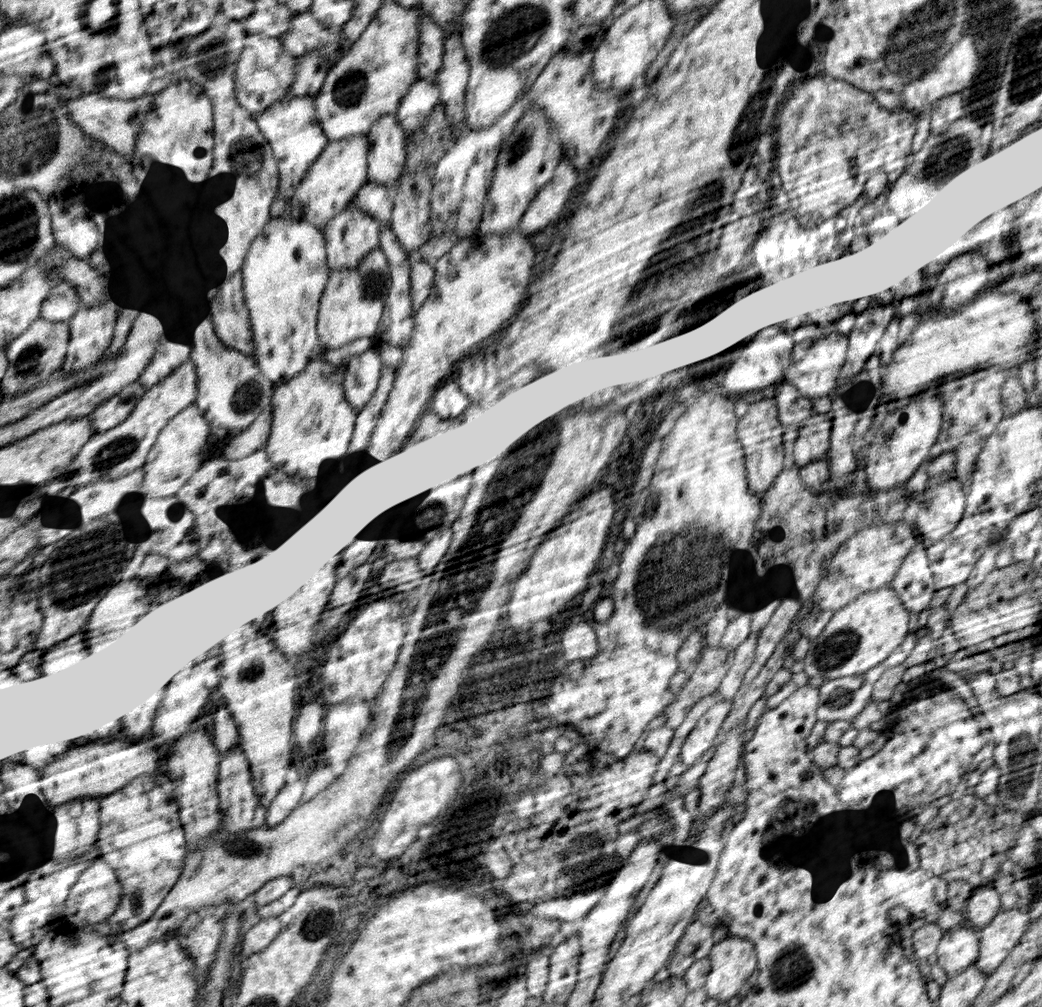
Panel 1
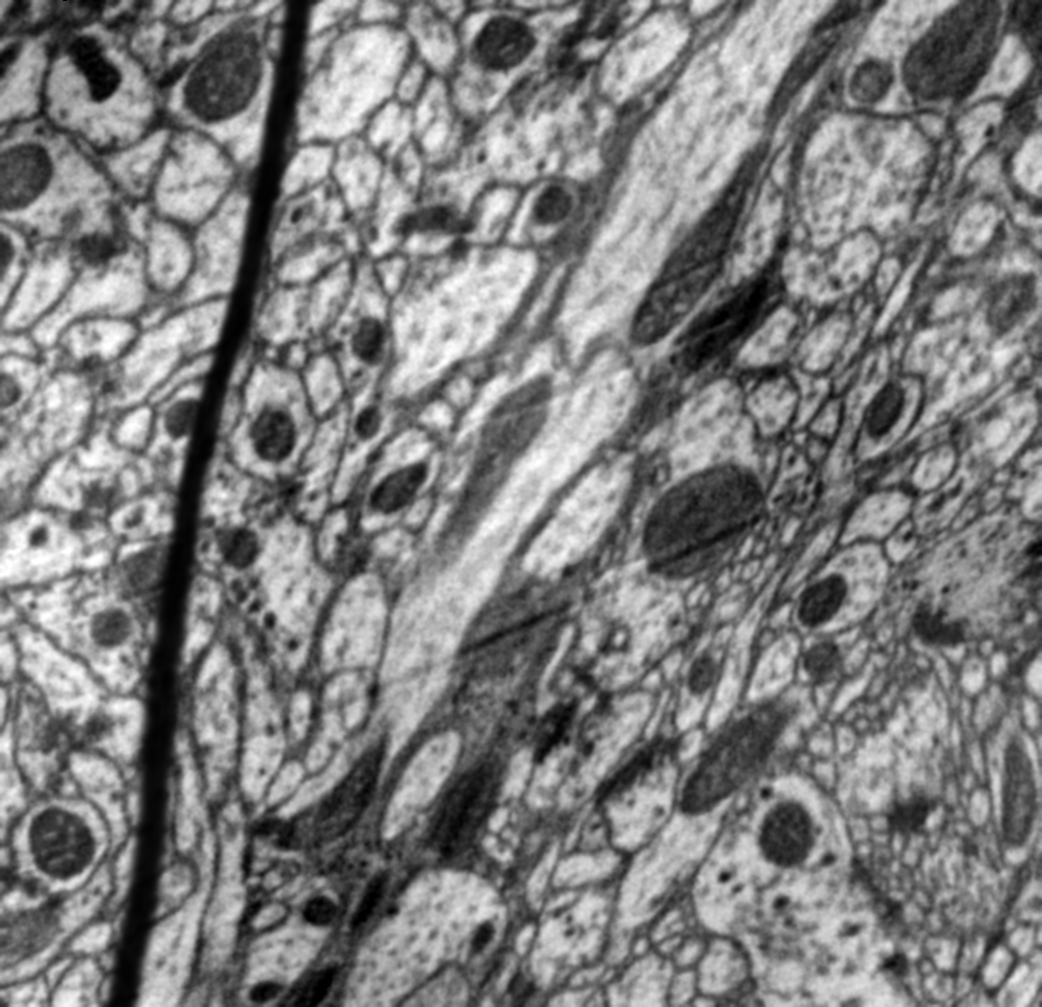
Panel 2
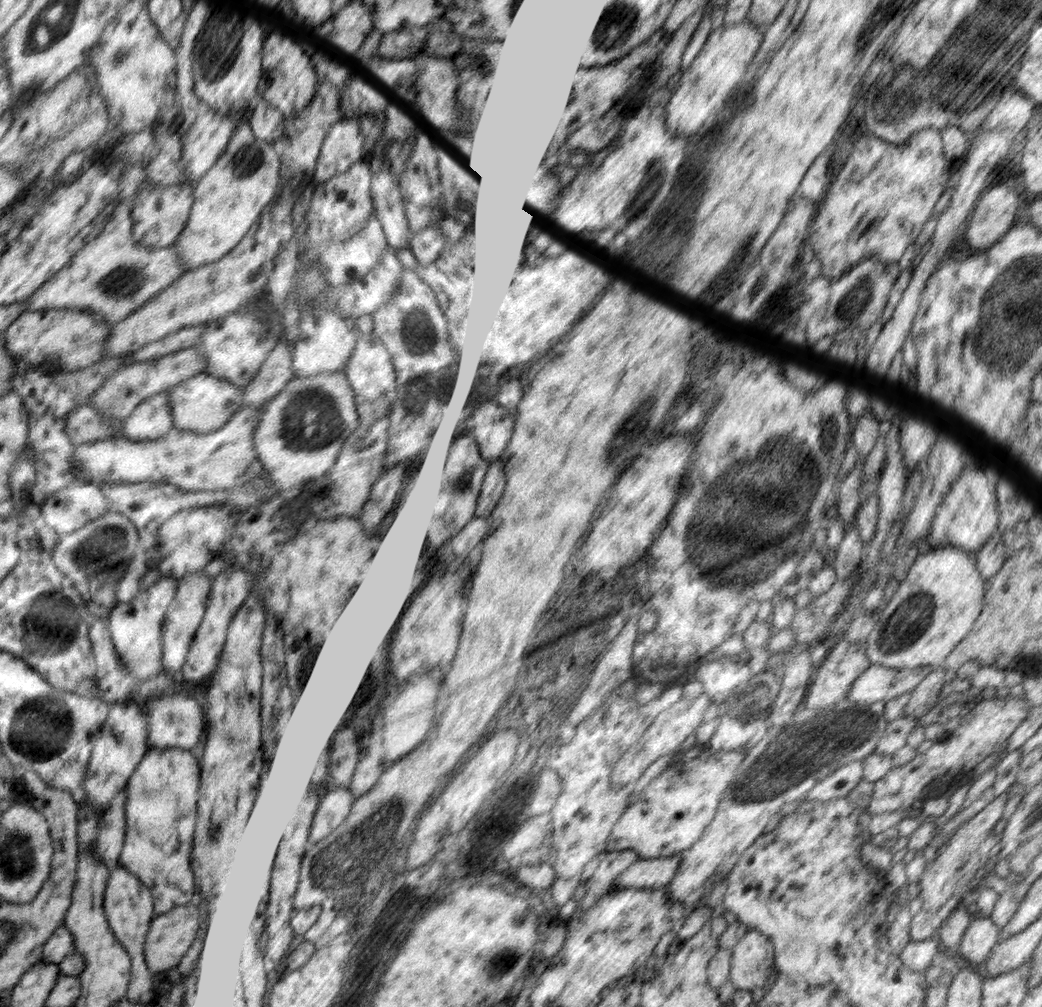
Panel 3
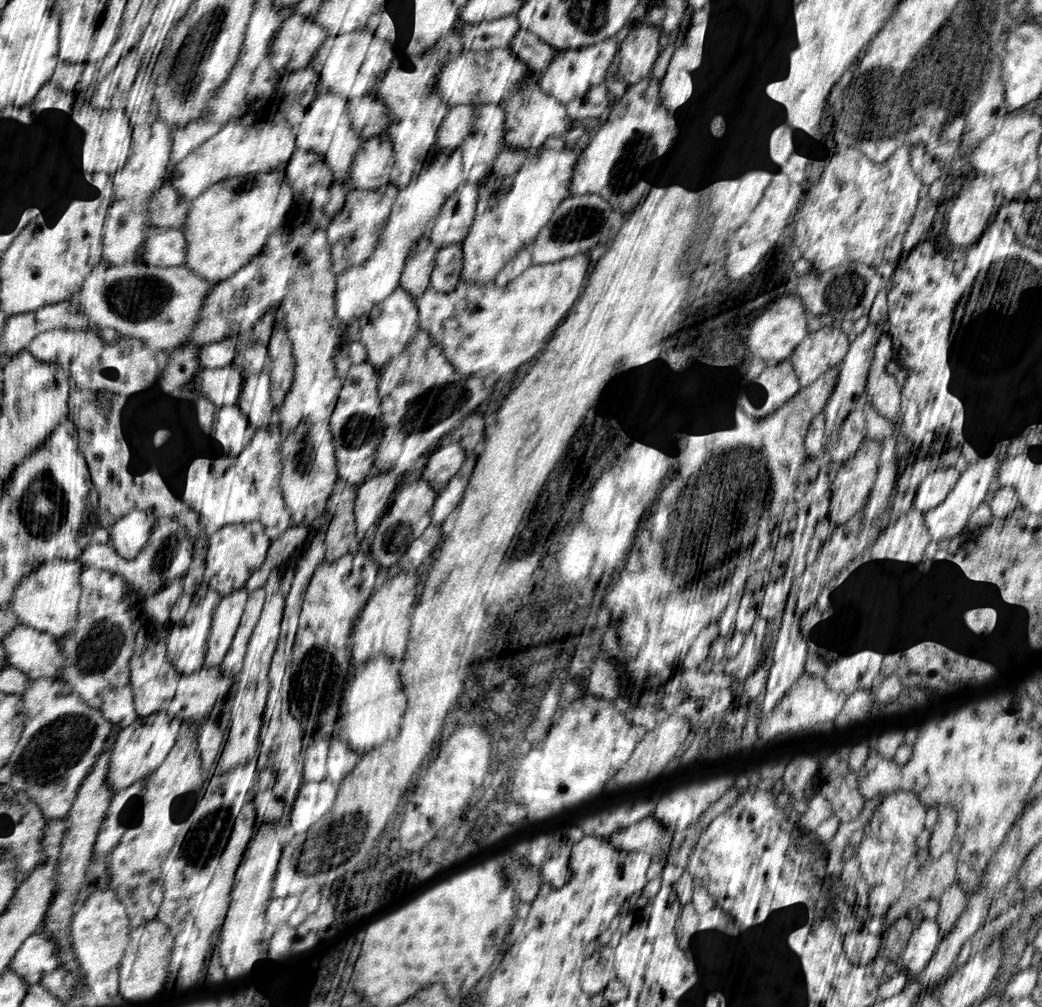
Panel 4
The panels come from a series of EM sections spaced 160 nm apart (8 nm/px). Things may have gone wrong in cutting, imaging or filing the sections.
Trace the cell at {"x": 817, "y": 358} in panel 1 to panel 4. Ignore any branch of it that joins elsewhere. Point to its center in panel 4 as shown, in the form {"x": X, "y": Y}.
{"x": 820, "y": 351}

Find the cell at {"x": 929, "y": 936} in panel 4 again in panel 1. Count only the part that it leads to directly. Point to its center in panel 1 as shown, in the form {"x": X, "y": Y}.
{"x": 984, "y": 904}

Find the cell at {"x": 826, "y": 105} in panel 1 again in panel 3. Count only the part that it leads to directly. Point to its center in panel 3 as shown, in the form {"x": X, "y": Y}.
{"x": 881, "y": 200}

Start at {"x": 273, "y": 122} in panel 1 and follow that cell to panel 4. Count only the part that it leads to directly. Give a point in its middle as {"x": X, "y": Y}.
{"x": 370, "y": 118}

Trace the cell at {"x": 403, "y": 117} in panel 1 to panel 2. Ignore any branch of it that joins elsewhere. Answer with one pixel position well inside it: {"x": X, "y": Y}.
{"x": 392, "y": 127}

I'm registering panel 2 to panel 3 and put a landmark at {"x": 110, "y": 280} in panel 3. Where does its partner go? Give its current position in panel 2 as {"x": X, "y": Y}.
{"x": 145, "y": 298}

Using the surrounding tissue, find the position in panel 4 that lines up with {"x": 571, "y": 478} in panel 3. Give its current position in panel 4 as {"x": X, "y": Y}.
{"x": 530, "y": 491}

